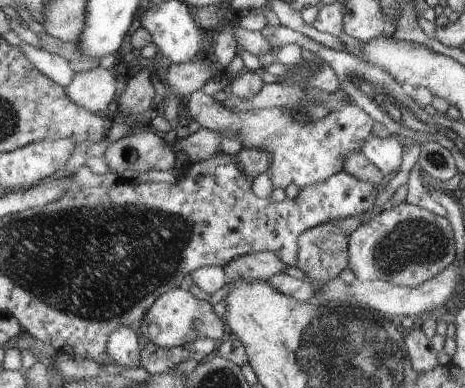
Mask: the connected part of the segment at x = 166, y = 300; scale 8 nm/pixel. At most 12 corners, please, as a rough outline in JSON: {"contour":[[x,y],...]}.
{"contour":[[189,290],[158,298],[141,323],[166,349],[226,335],[208,300]]}

